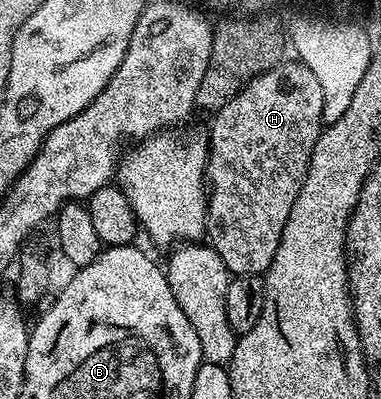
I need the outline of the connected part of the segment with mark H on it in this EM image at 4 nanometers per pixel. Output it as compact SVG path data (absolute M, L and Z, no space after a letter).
M298 60L284 61L266 70L261 76L244 86L243 91L214 111L209 129L207 151L207 233L206 241L221 256L232 275L266 275L269 264L281 244L281 232L293 212L293 200L301 192L301 184L307 175L309 160L315 151L320 134L325 129L323 121L323 97L321 80L309 72Z

